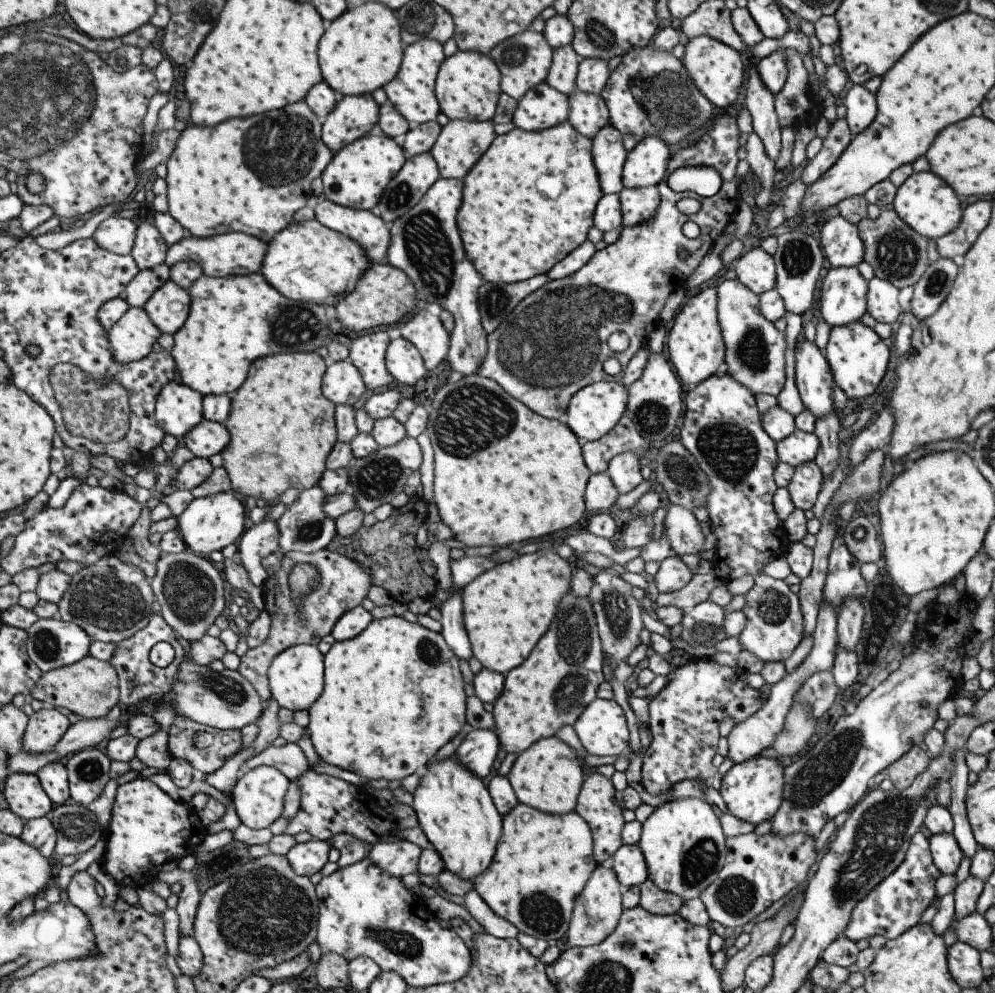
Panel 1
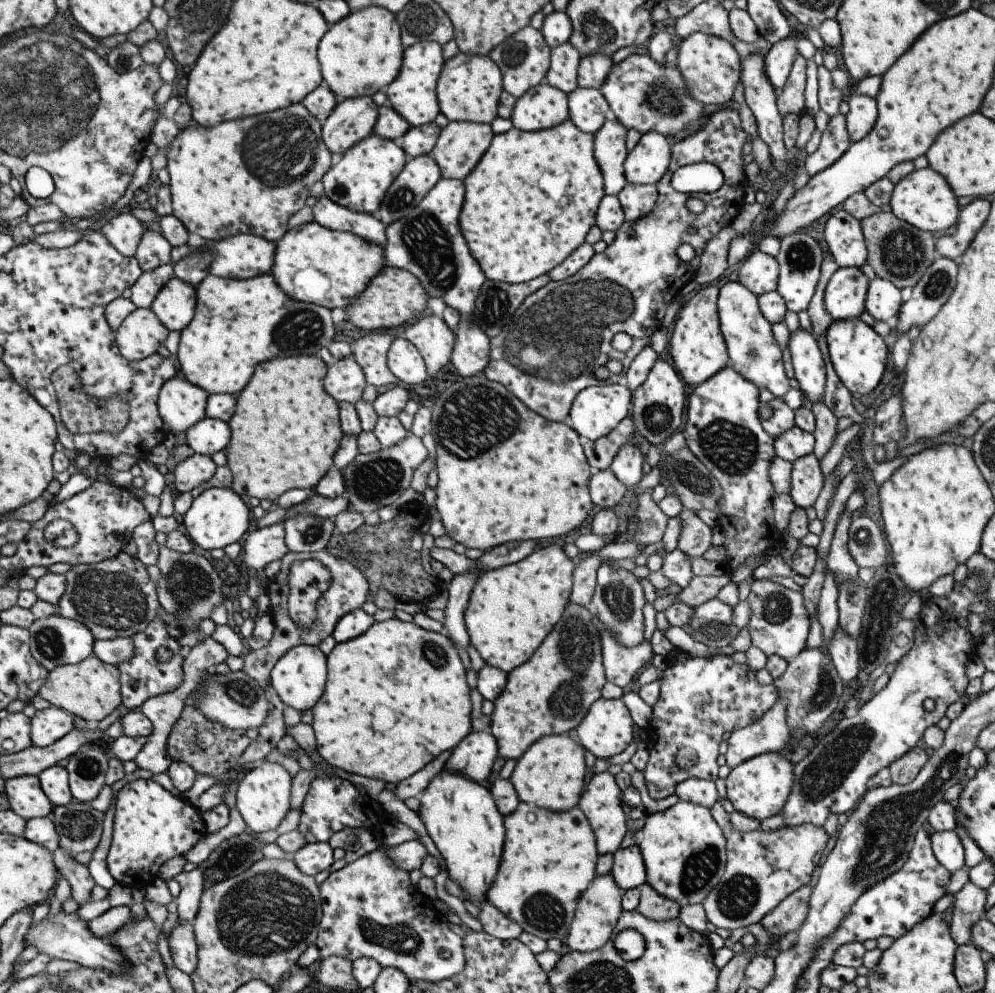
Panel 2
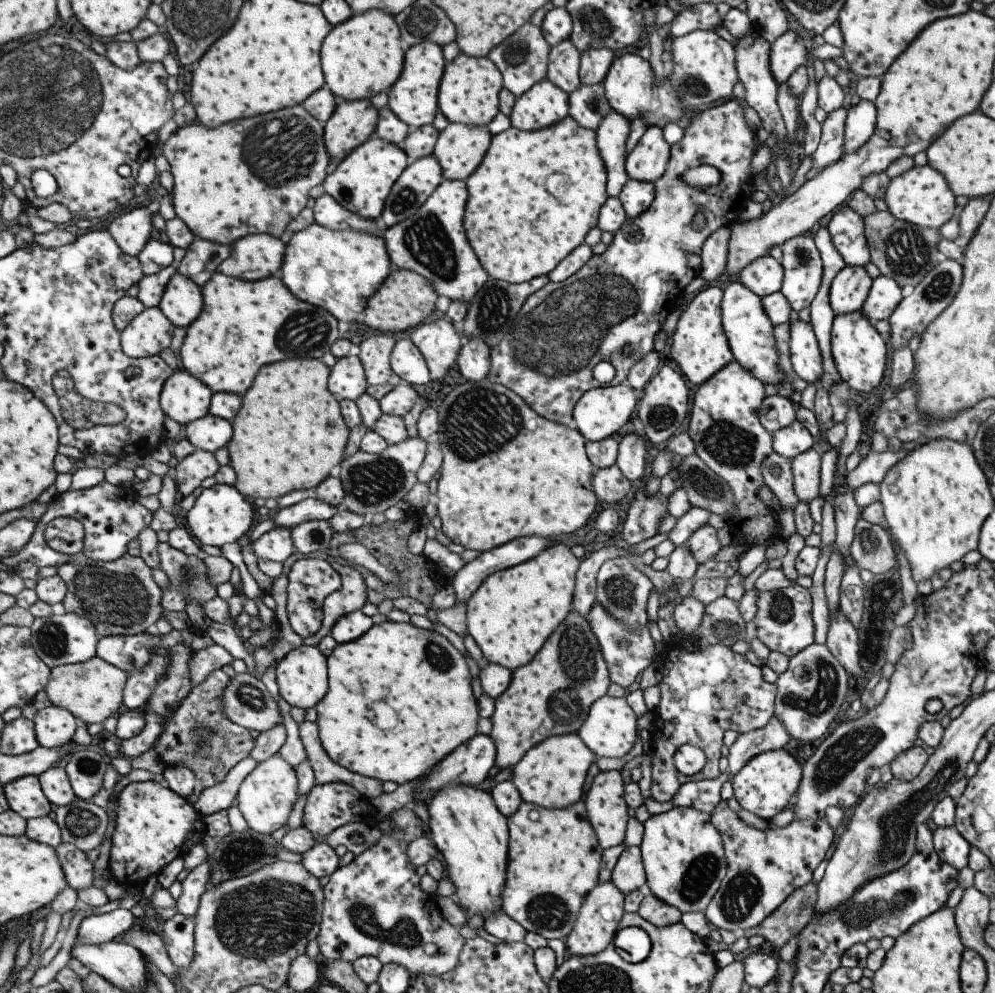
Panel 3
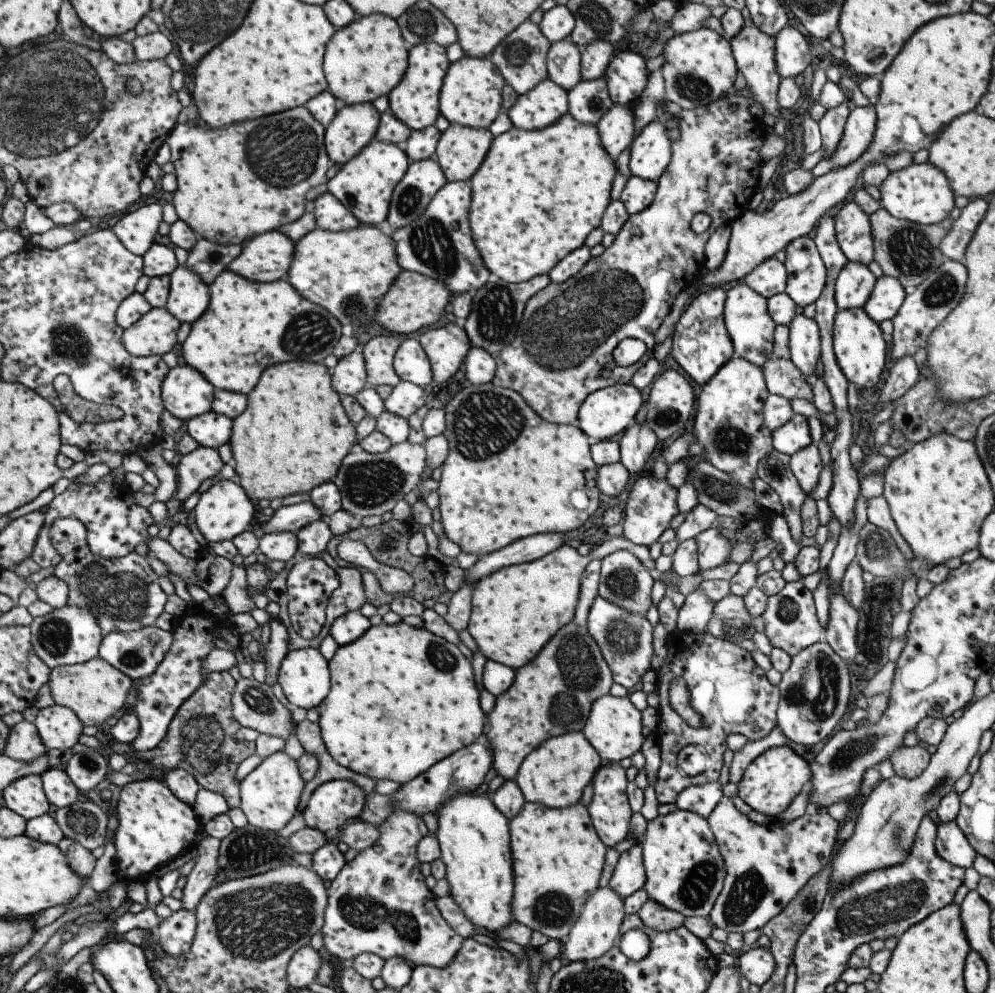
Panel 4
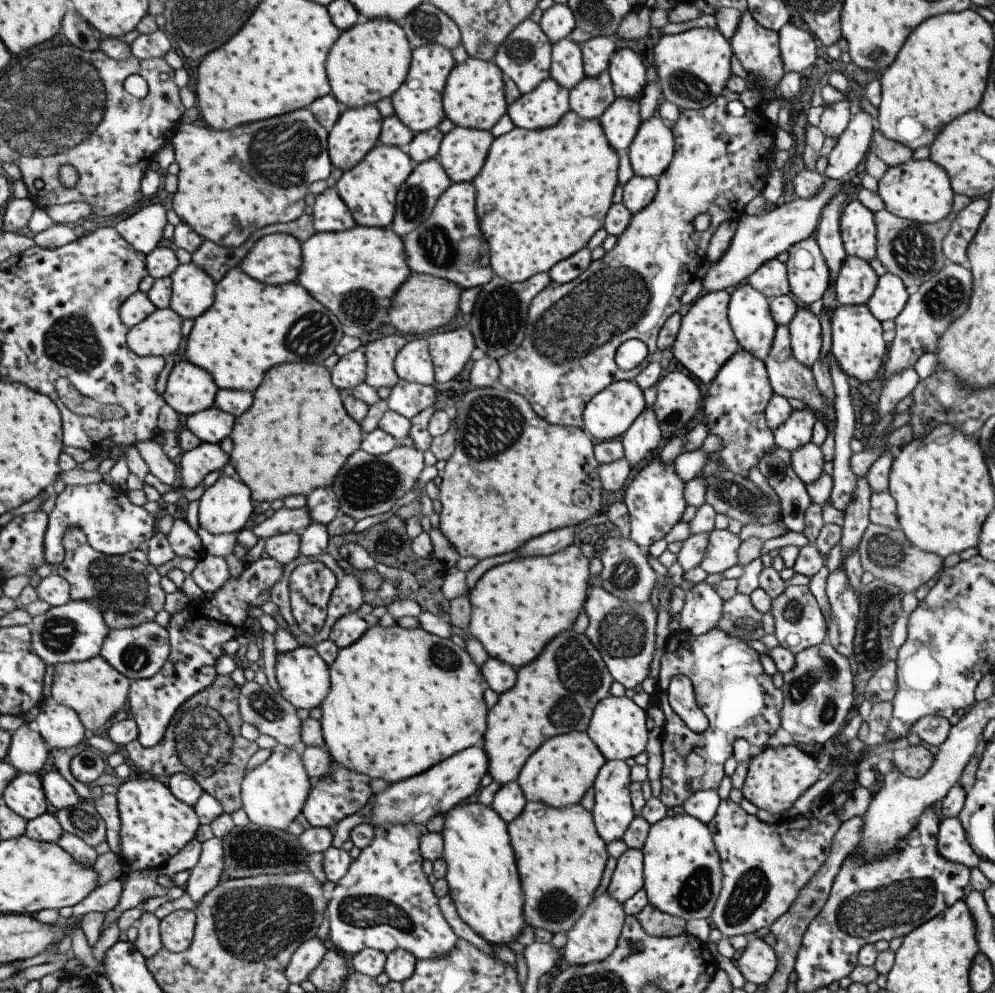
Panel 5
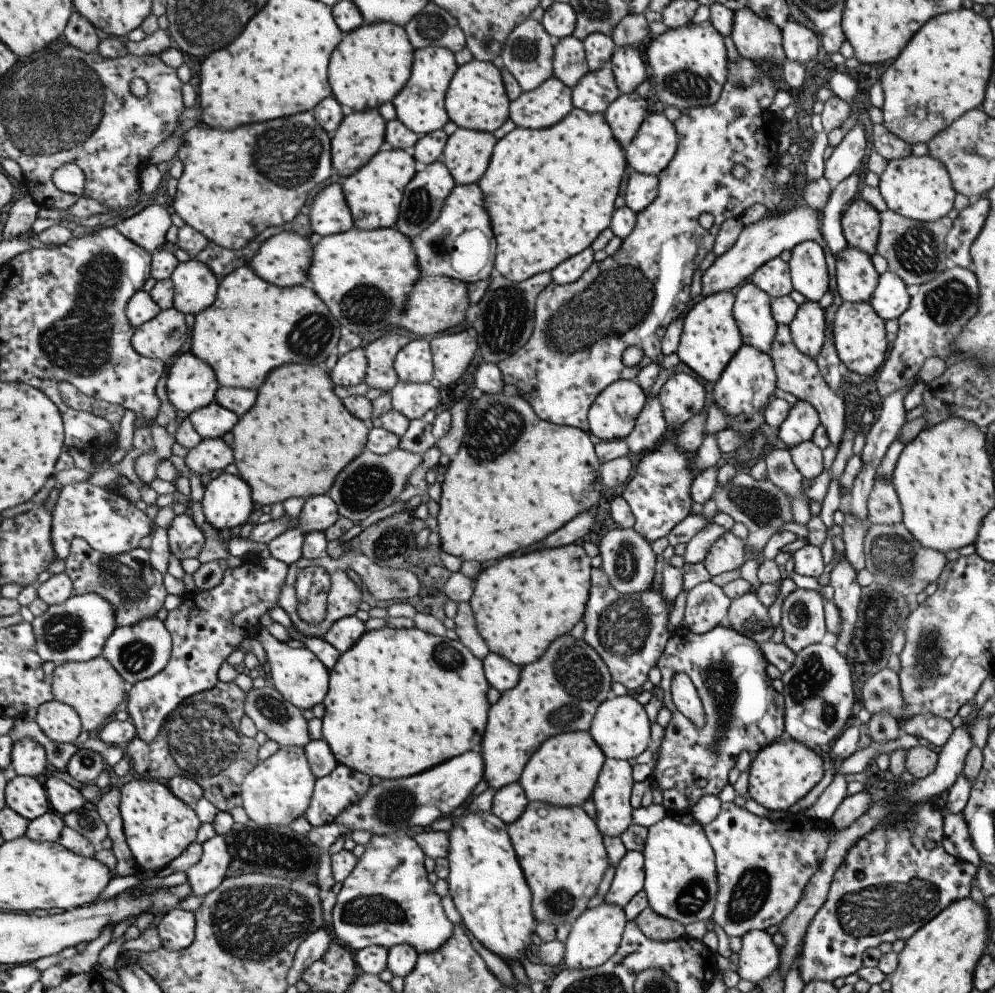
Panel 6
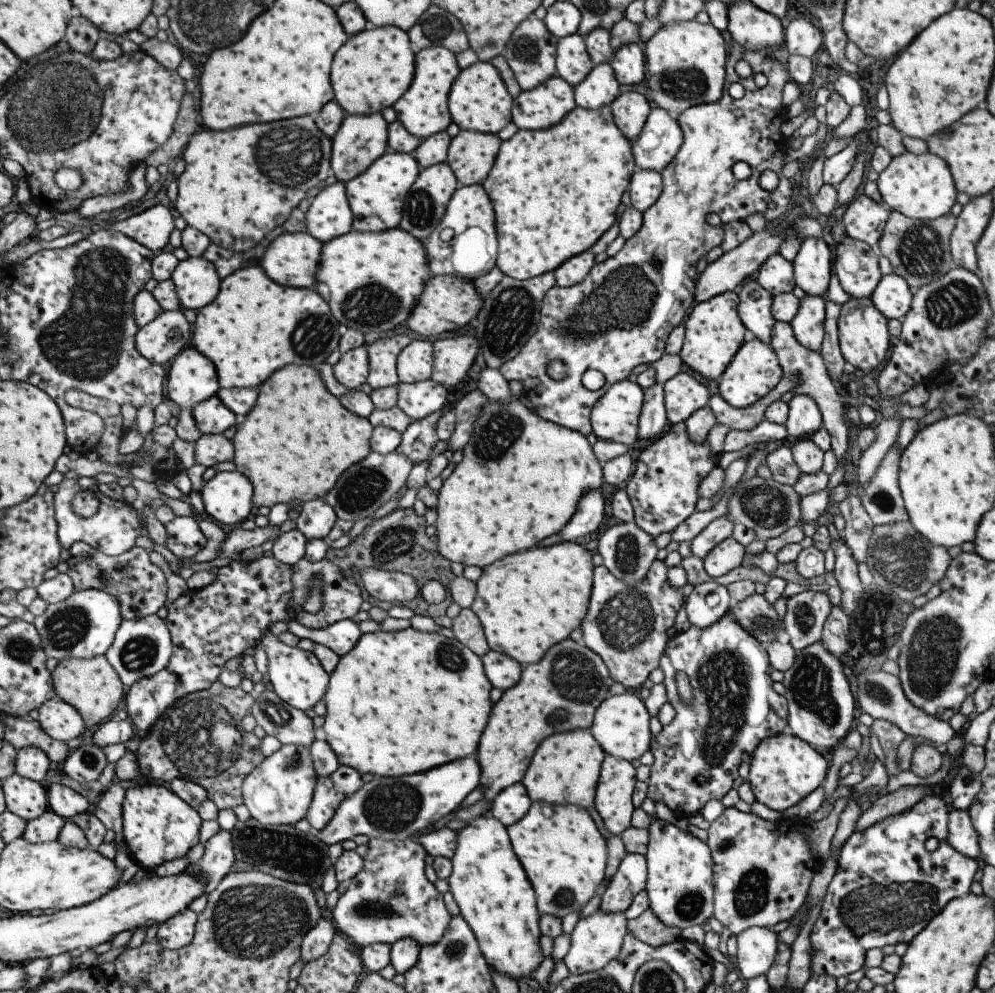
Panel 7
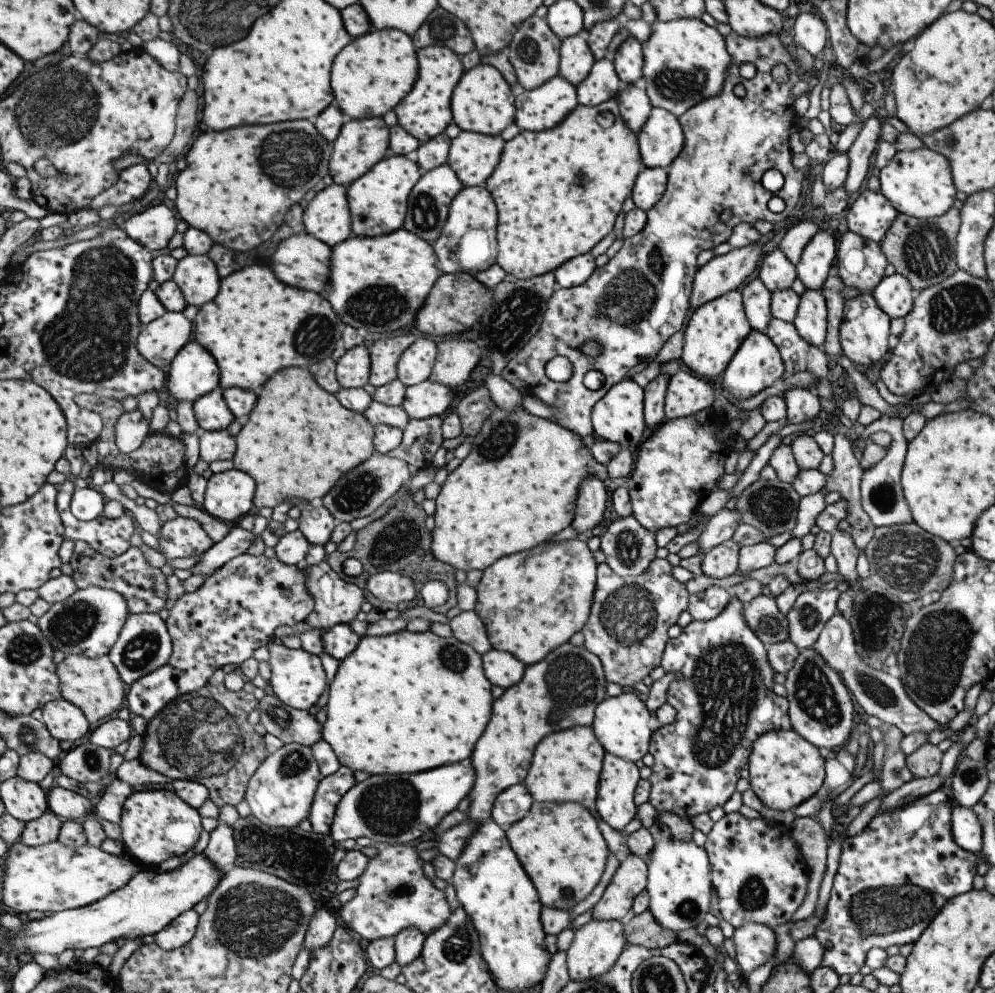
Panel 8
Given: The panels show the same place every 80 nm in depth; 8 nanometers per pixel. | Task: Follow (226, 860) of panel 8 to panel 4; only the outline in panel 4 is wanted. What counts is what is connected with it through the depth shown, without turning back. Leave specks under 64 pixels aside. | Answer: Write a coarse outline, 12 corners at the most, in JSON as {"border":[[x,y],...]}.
{"border":[[222,840],[200,842],[181,899],[195,910],[215,886]]}

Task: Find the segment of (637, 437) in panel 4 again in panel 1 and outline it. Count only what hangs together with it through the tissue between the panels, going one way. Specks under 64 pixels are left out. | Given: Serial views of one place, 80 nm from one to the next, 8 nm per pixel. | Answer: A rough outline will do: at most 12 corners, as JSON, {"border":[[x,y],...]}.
{"border":[[615,455],[605,472],[620,495],[642,481],[639,457]]}

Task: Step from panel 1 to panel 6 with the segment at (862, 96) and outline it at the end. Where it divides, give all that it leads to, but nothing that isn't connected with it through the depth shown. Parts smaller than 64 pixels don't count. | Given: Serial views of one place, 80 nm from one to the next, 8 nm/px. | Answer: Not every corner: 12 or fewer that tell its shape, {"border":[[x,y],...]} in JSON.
{"border":[[863,127],[844,134],[824,160],[822,177],[834,186],[860,171]]}

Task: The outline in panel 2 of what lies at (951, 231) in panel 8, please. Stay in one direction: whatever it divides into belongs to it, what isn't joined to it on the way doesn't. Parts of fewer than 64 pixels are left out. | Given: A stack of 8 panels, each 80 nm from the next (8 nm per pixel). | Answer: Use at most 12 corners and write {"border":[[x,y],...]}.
{"border":[[887,212],[860,220],[877,277],[915,286],[933,234]]}

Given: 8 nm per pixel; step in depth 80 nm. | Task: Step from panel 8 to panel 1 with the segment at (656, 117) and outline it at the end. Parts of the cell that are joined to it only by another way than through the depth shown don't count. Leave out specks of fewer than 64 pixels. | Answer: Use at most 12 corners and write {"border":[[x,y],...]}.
{"border":[[646,135],[626,153],[625,188],[656,186],[670,150]]}

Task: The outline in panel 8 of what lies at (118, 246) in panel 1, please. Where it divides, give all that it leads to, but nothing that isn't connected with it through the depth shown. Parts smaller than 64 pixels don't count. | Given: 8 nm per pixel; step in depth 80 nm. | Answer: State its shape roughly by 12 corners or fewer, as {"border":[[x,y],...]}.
{"border":[[165,204],[129,214],[127,234],[167,251],[179,219]]}

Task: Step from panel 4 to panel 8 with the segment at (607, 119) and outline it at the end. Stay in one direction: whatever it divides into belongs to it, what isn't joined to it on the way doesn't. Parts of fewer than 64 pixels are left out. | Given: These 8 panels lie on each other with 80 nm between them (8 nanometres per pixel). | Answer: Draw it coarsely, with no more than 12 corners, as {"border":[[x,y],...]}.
{"border":[[623,84],[618,113],[636,136],[652,104],[639,84]]}

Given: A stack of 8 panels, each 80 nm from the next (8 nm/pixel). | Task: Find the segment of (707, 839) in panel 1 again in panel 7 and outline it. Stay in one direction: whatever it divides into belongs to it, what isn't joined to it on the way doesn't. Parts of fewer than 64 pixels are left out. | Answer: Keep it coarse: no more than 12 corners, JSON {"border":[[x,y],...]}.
{"border":[[647,828],[648,908],[668,927],[712,916],[707,845]]}

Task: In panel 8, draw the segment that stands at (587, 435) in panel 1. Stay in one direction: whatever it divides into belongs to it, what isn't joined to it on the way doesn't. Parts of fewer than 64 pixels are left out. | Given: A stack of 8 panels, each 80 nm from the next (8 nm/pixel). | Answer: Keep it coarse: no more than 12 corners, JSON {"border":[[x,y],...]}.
{"border":[[614,385],[590,412],[593,437],[636,450],[646,436],[643,391]]}

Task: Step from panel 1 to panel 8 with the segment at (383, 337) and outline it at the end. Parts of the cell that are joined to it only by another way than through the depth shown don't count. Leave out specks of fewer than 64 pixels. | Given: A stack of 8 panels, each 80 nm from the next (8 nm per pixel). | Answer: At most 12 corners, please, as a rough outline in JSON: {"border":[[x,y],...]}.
{"border":[[404,334],[368,348],[368,383],[395,379],[398,358],[415,339]]}

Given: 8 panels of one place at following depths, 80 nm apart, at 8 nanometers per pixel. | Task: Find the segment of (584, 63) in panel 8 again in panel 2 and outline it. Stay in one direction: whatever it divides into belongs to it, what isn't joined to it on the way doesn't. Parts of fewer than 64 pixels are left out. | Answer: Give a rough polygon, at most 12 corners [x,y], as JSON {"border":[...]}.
{"border":[[568,42],[550,49],[543,82],[569,94],[580,54]]}

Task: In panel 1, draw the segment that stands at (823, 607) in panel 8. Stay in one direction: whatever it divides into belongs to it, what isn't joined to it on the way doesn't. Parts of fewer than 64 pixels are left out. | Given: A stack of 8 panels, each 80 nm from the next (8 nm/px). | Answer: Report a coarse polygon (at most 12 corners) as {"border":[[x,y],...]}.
{"border":[[760,574],[744,595],[742,650],[786,661],[804,636],[798,596]]}

